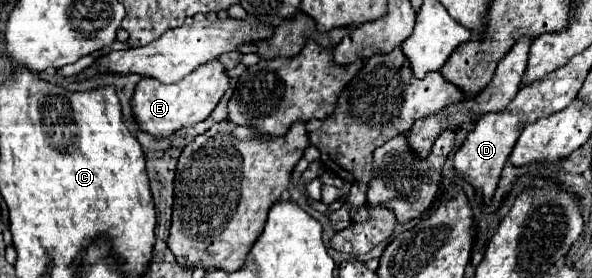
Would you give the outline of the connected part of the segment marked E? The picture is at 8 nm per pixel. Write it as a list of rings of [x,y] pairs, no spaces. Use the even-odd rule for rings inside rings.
[[[212,59],[210,63],[204,63],[198,69],[194,69],[188,77],[170,85],[154,77],[142,77],[132,97],[132,111],[142,131],[152,133],[154,137],[168,137],[170,133],[182,127],[190,127],[198,121],[204,121],[218,105],[220,97],[226,93],[228,87],[230,87],[228,71],[218,59]]]

